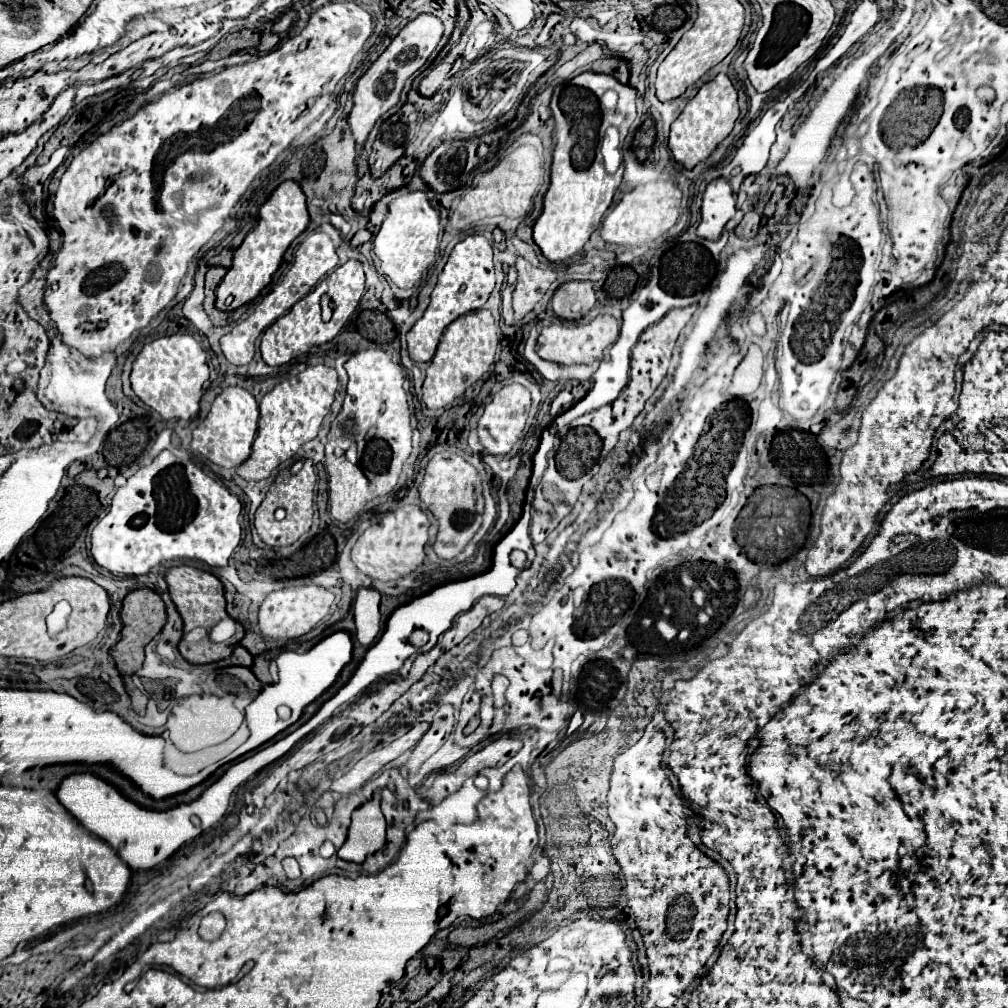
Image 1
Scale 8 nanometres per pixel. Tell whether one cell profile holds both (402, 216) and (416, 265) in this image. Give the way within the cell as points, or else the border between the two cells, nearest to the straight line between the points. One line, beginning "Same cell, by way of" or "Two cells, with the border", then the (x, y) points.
Same cell, by way of (414, 254), (421, 263)

